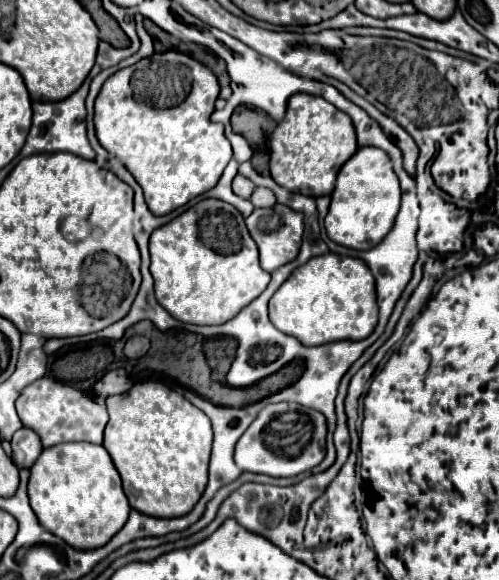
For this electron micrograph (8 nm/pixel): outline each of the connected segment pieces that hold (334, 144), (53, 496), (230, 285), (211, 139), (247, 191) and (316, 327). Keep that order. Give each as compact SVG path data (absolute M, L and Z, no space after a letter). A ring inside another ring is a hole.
M298 93L290 99L284 119L270 137L272 179L294 193L322 197L334 191L340 167L358 151L356 133L350 117L322 97Z
M62 443L50 449L44 449L38 461L30 469L30 483L28 483L30 505L38 517L38 521L56 537L66 541L74 549L90 551L106 545L128 521L130 505L122 491L120 475L110 461L108 451L102 445L94 443Z
M204 199L174 221L158 227L150 237L150 273L154 277L154 291L164 309L182 323L192 325L222 325L236 317L250 305L270 283L270 273L260 267L258 247L250 237L240 211L218 199Z
M180 51L156 53L150 59L142 59L132 67L120 69L102 85L94 107L96 137L110 155L124 163L144 189L146 203L154 215L168 215L210 191L232 159L224 125L210 121L218 93L220 85L216 75ZM130 85L192 85L192 91L178 107L156 109L134 101Z
M236 175L236 177L234 177L234 183L232 183L232 189L234 189L234 193L236 193L238 197L250 199L250 195L252 195L254 189L256 189L256 185L254 185L250 179L246 179L246 177L242 177L242 175Z
M334 253L312 257L270 299L270 321L278 331L296 337L306 347L332 341L362 341L378 323L374 277L360 259Z

